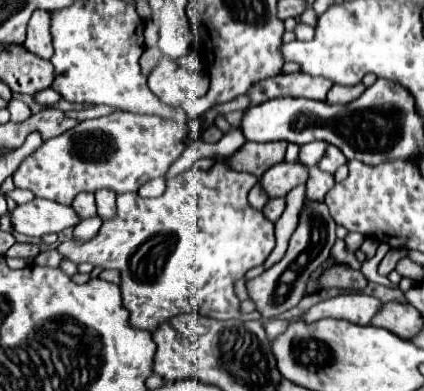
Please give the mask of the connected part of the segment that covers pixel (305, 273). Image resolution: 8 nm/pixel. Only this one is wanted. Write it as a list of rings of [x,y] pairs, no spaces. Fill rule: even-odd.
[[[305,201],[305,209],[299,215],[299,225],[297,225],[295,233],[291,235],[289,249],[287,249],[285,257],[271,269],[263,271],[259,277],[247,281],[247,293],[251,295],[255,309],[261,313],[263,323],[265,323],[265,319],[275,319],[275,317],[283,315],[285,311],[289,311],[291,307],[295,307],[301,301],[301,297],[305,295],[309,275],[329,257],[335,239],[337,239],[335,237],[335,221],[331,219],[327,205],[317,203],[317,201]],[[269,295],[273,295],[273,299],[277,299],[283,305],[269,305]]]

